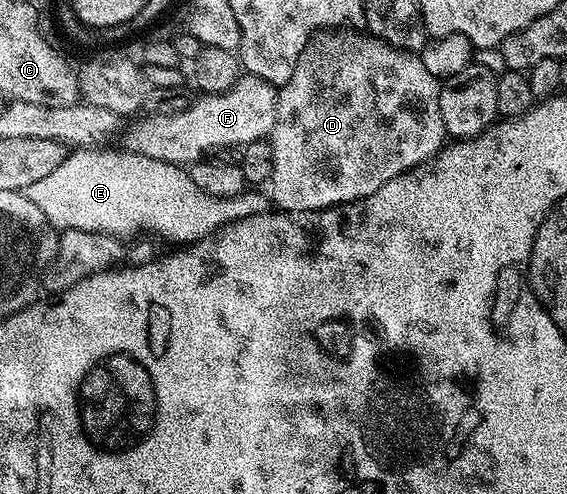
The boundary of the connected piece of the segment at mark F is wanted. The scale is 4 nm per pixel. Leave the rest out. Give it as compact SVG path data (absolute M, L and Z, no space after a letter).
M250 76L240 77L239 81L235 83L234 86L231 86L224 92L224 94L205 94L199 97L196 97L196 102L192 106L187 106L184 110L179 110L176 114L151 114L148 118L140 117L138 120L140 122L135 122L127 130L127 135L124 136L123 142L128 151L133 154L144 154L150 158L156 158L162 162L171 162L174 166L186 167L188 164L195 164L200 160L206 159L208 156L214 155L211 154L214 150L223 150L226 146L236 146L236 148L242 148L247 145L248 142L256 141L260 136L266 135L269 130L269 115L273 110L273 98L272 95L267 95L269 93L269 87L266 82L262 82L260 78L252 78Z

